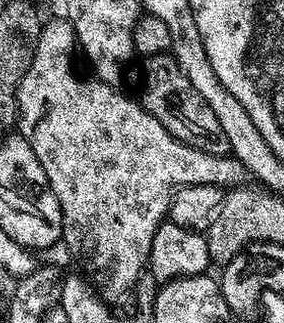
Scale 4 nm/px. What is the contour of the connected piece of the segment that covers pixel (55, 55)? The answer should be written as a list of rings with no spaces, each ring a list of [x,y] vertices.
[[[59,19],[59,21],[48,20],[41,26],[41,33],[38,37],[38,45],[35,47],[34,58],[31,66],[28,67],[27,74],[24,75],[21,84],[18,86],[19,99],[19,119],[17,128],[20,136],[36,151],[36,159],[40,159],[40,167],[44,167],[44,175],[48,175],[48,183],[60,202],[62,212],[62,241],[70,248],[72,256],[78,260],[78,265],[85,278],[93,285],[95,292],[107,303],[114,303],[117,297],[122,297],[131,292],[143,268],[147,266],[150,259],[150,248],[152,239],[156,235],[159,225],[167,220],[170,211],[170,200],[174,198],[174,192],[184,185],[216,185],[219,187],[237,187],[247,180],[248,174],[244,166],[235,159],[233,155],[217,157],[208,155],[191,145],[185,145],[180,139],[172,136],[168,130],[154,118],[137,100],[125,97],[113,85],[106,85],[103,81],[89,79],[81,81],[74,74],[74,61],[70,56],[76,53],[76,42],[74,39],[74,29],[71,28],[69,21]]]

